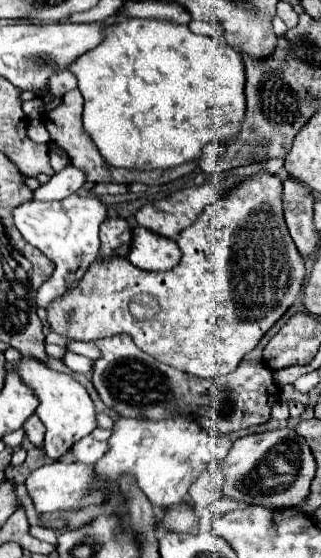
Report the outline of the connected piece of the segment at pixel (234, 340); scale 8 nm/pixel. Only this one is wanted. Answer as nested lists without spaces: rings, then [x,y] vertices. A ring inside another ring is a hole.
[[[267,171],[253,173],[217,199],[217,203],[205,207],[199,219],[177,235],[177,245],[183,257],[181,263],[169,271],[141,271],[131,267],[127,259],[95,261],[77,289],[67,291],[61,299],[53,299],[53,303],[49,303],[47,323],[51,331],[73,341],[97,341],[127,333],[141,351],[153,355],[157,361],[173,365],[179,371],[211,379],[235,371],[241,359],[259,345],[263,335],[297,301],[305,281],[305,263],[287,231],[281,197],[283,187],[277,175],[269,175]],[[141,293],[151,295],[157,301],[159,309],[153,317],[137,319],[131,313],[129,303]]]

